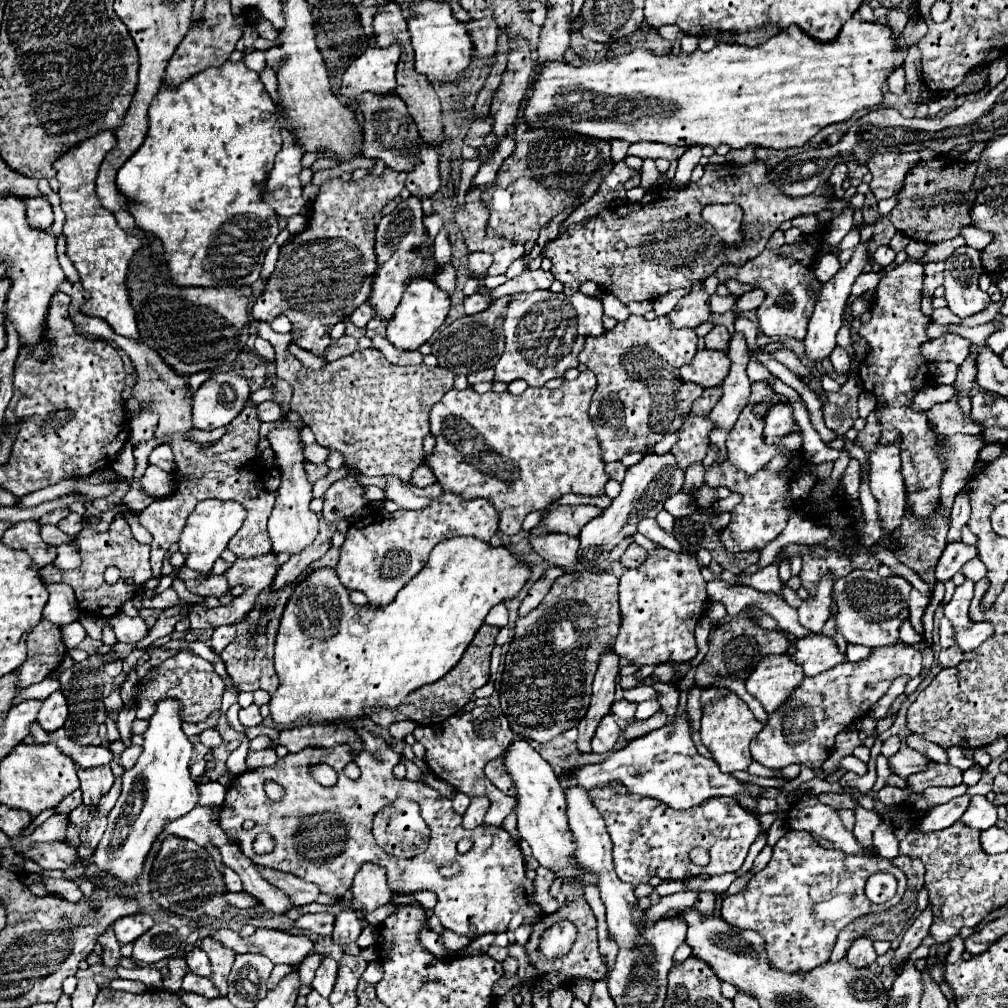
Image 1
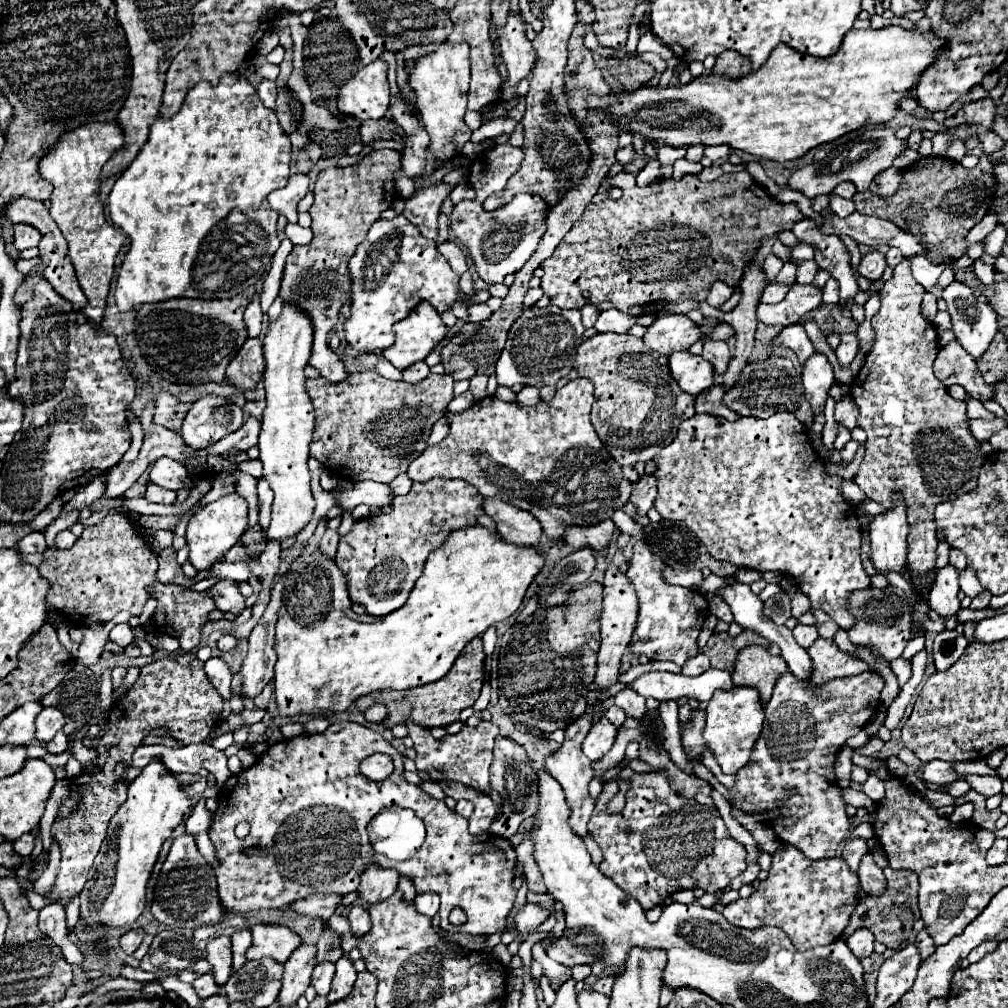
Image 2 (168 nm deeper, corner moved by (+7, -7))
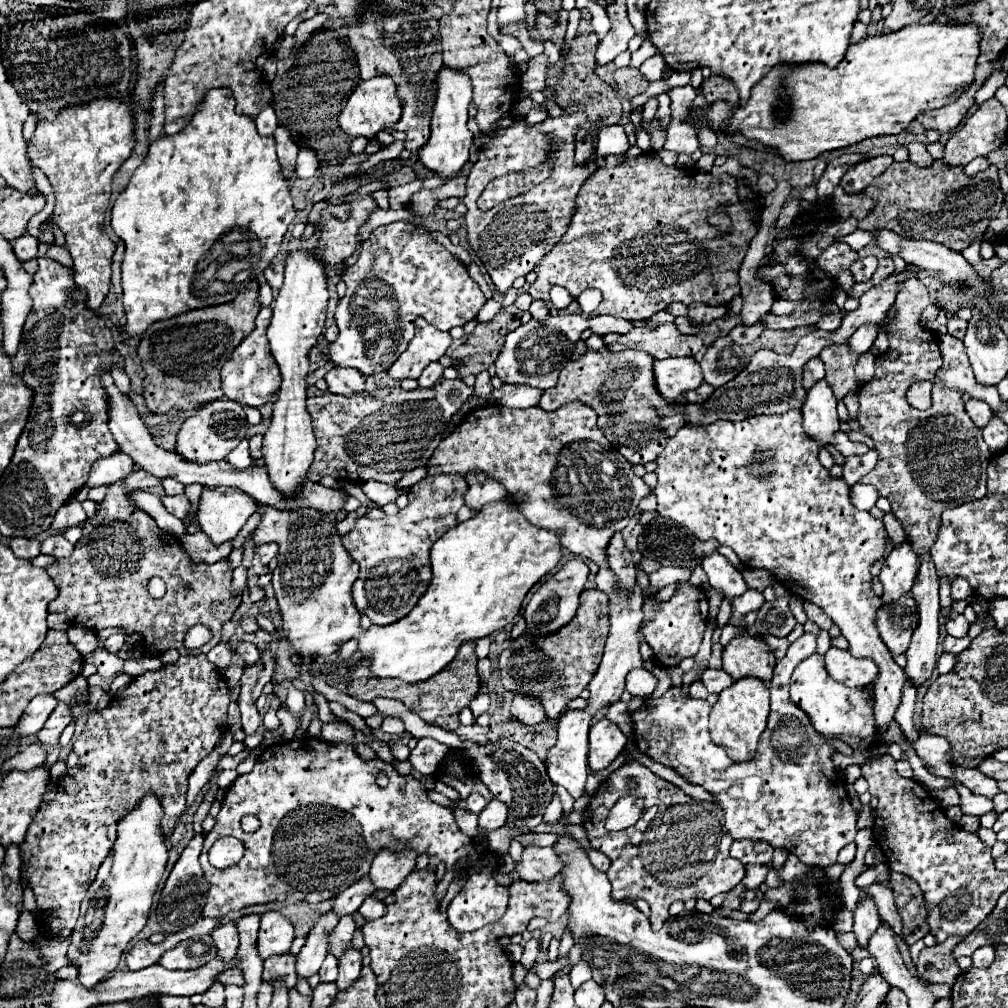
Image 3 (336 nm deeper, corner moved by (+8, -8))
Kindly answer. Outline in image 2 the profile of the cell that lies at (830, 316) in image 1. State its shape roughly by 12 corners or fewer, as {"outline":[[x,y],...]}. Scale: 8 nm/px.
{"outline":[[821,353],[803,367],[805,397],[815,415],[823,413],[833,367]]}

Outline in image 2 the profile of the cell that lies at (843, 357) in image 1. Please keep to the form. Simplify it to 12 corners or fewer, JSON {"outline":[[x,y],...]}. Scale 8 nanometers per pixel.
{"outline":[[843,333],[835,349],[839,363],[849,365],[859,351],[857,333]]}

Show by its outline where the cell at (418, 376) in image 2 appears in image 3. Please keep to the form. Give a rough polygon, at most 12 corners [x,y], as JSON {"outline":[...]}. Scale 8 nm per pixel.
{"outline":[[440,362],[428,364],[418,378],[420,388],[430,386],[442,376]]}

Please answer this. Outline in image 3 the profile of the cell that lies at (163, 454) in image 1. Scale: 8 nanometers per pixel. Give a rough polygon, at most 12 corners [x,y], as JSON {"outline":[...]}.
{"outline":[[162,478],[166,494],[176,496],[184,492],[184,484],[174,478]]}

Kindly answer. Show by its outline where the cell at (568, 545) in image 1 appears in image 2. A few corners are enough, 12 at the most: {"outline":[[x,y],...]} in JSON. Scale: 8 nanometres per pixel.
{"outline":[[501,499],[481,507],[505,541],[539,543],[543,529],[531,513]]}

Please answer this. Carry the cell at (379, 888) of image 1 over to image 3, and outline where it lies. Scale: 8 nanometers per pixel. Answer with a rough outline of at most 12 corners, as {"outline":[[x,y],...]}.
{"outline":[[378,852],[368,872],[376,890],[394,892],[414,870],[414,852]]}

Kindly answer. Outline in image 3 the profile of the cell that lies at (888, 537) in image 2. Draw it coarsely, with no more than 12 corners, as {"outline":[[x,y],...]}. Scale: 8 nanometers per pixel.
{"outline":[[910,542],[894,546],[878,580],[882,600],[908,594],[918,568]]}

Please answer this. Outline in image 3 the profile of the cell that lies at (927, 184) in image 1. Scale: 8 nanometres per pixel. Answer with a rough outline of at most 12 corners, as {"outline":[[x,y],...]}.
{"outline":[[894,162],[862,194],[860,230],[962,252],[1004,200],[994,164],[976,176]]}

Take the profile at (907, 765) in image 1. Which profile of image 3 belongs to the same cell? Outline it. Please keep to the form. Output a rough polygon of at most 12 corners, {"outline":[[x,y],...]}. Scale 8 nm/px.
{"outline":[[952,766],[954,780],[974,794],[992,798],[998,794],[996,780],[980,770]]}

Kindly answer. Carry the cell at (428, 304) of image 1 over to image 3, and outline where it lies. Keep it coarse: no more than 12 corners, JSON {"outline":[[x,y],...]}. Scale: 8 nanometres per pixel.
{"outline":[[416,320],[408,348],[388,368],[396,380],[418,378],[452,344],[450,332]]}

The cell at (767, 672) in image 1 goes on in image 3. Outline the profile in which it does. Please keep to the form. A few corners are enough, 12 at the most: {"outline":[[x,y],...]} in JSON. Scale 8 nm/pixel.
{"outline":[[736,636],[724,648],[722,668],[734,680],[770,682],[776,658],[764,640]]}

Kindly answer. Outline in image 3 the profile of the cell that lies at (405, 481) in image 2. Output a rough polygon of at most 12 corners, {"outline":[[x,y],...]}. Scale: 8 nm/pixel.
{"outline":[[368,480],[364,494],[378,506],[394,502],[404,490]]}

